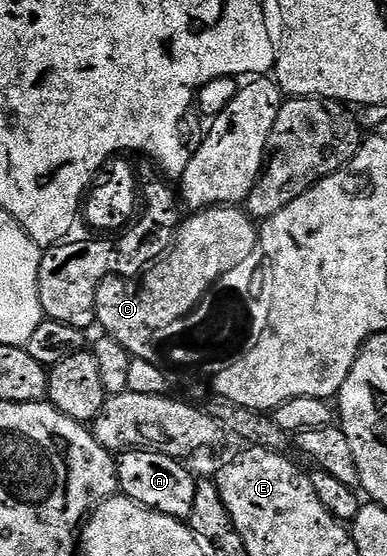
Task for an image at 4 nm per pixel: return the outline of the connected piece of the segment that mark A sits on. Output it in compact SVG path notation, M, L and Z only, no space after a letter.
M129 449L117 457L115 470L119 476L122 496L133 499L146 509L157 511L161 515L186 519L193 511L196 474L186 469L178 457L170 457L152 449Z

